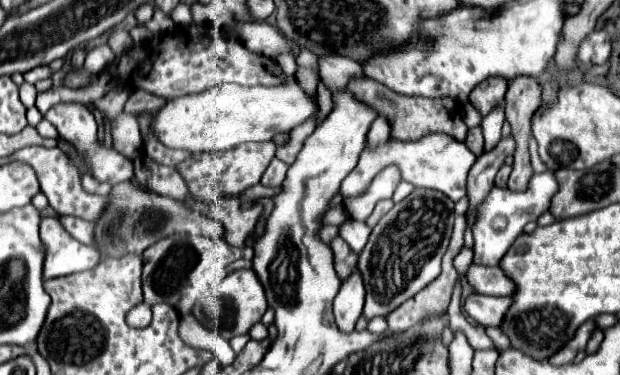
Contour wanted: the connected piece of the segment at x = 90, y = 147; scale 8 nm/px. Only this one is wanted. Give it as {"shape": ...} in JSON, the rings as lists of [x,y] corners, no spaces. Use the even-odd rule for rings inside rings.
{"shape":[[[58,104],[54,108],[50,108],[44,118],[56,126],[60,138],[64,138],[66,142],[70,142],[76,152],[82,154],[82,160],[86,164],[86,170],[98,180],[98,182],[108,182],[110,186],[114,184],[120,184],[120,182],[126,182],[132,178],[134,174],[134,164],[132,160],[128,160],[126,156],[122,156],[120,152],[116,152],[114,148],[106,148],[98,142],[98,136],[96,136],[96,120],[90,112],[88,106],[84,104]]]}

